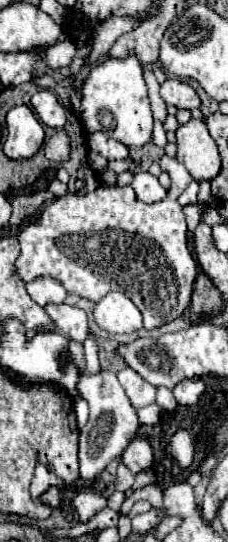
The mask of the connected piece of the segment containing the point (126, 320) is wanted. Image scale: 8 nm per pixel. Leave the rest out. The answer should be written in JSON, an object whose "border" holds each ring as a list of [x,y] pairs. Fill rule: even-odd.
{"border":[[[109,292],[93,310],[95,322],[109,334],[131,334],[143,328],[141,312],[123,292]]]}

